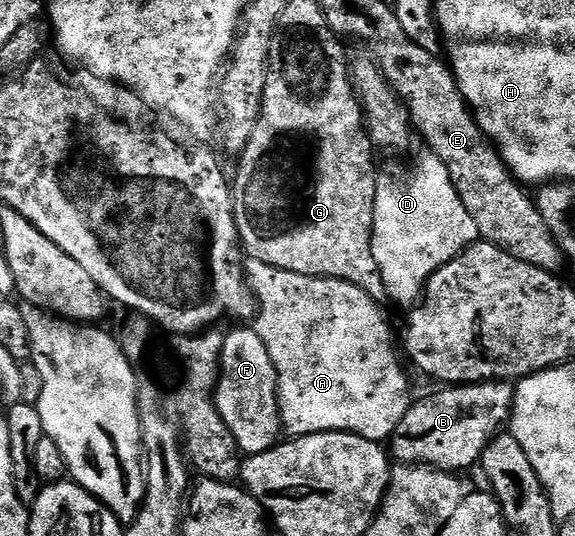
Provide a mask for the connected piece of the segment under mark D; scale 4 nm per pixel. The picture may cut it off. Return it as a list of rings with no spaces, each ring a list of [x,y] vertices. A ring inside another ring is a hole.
[[[425,152],[409,174],[397,170],[378,177],[371,248],[383,276],[386,297],[403,309],[415,306],[430,276],[443,264],[458,258],[478,238],[475,220],[463,206],[451,182],[451,172],[447,172],[447,164],[439,156]]]

